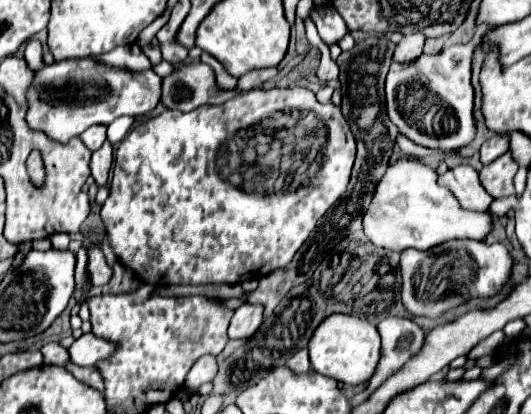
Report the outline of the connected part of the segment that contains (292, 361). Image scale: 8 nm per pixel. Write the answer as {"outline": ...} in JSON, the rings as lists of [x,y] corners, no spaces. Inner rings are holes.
{"outline":[[[300,349],[296,351],[292,357],[288,357],[286,361],[286,367],[294,373],[306,373],[310,369],[310,361],[308,361],[308,351],[306,349]]]}

